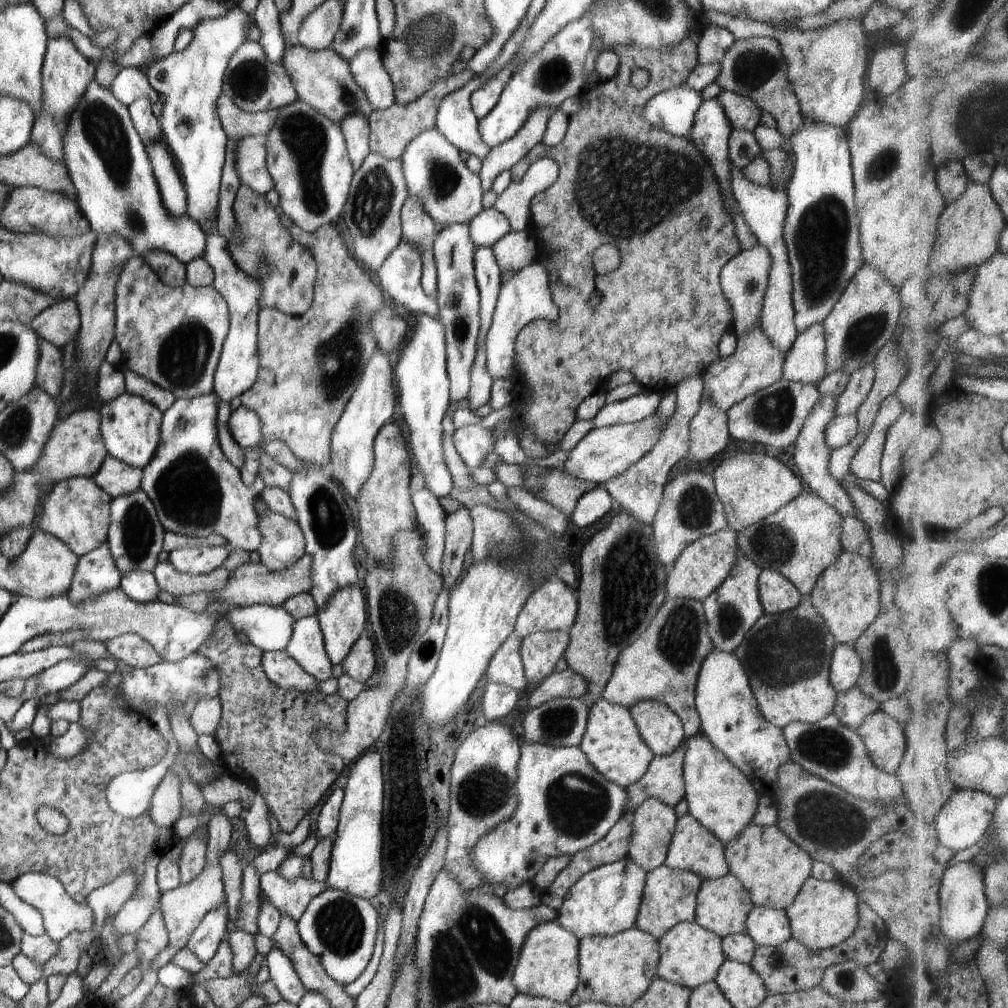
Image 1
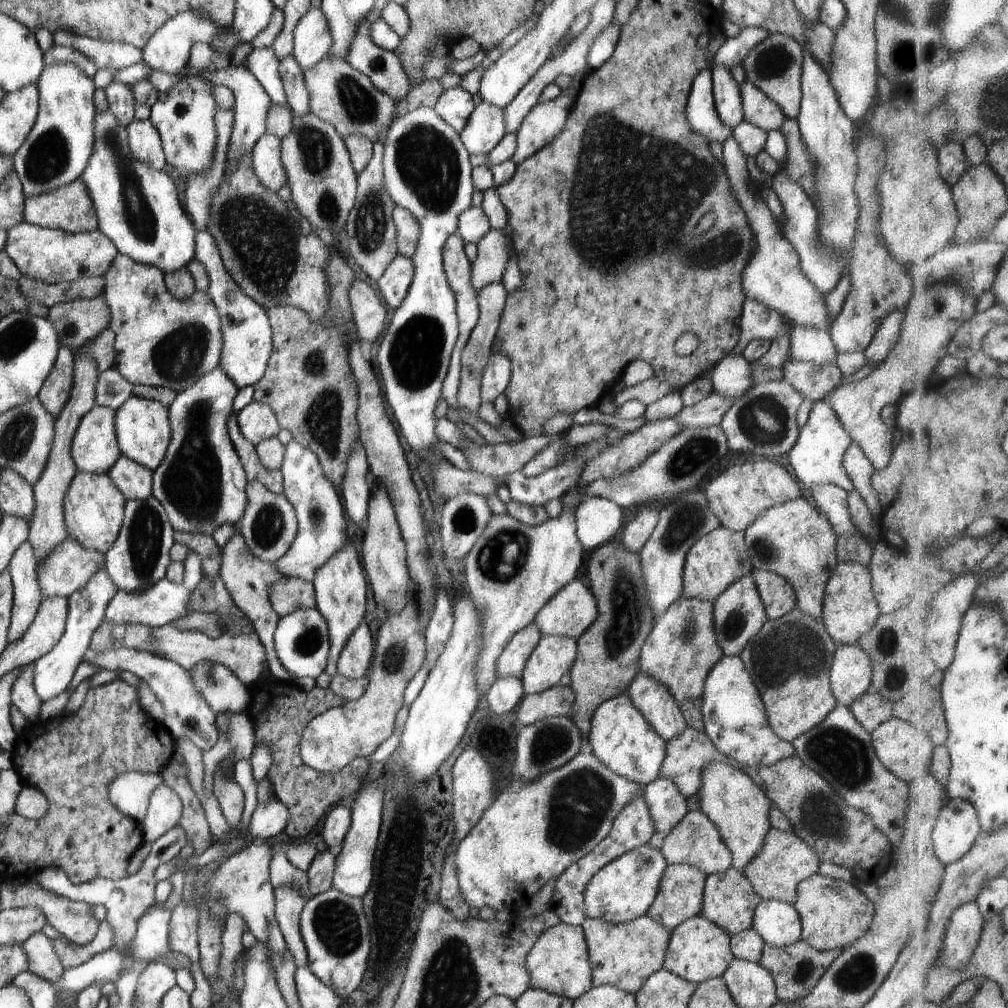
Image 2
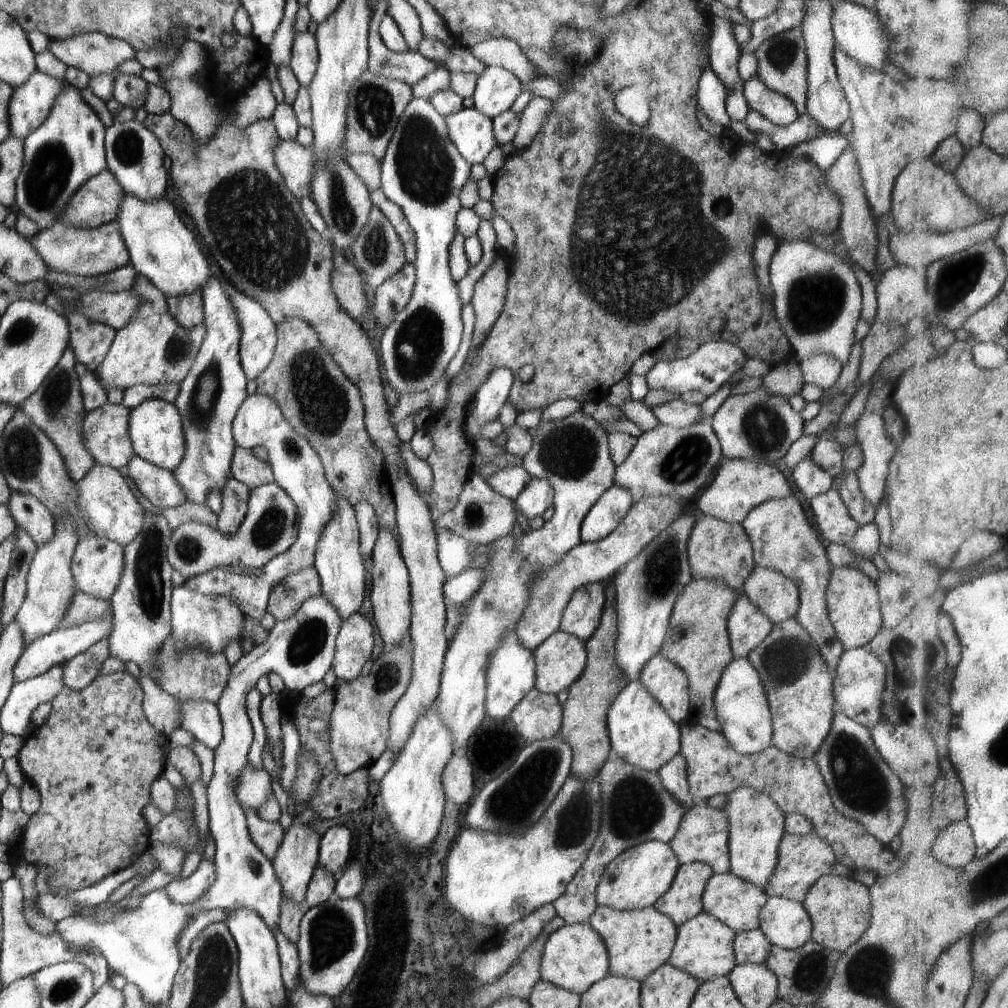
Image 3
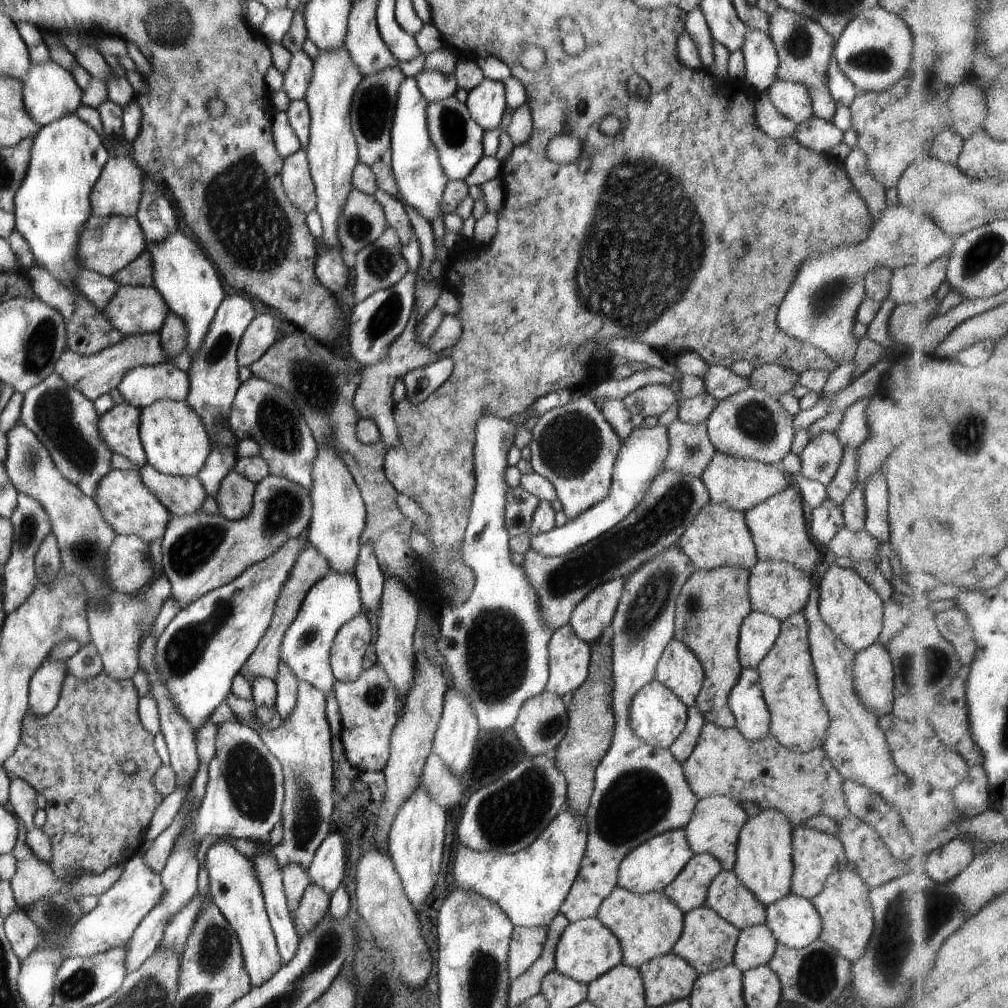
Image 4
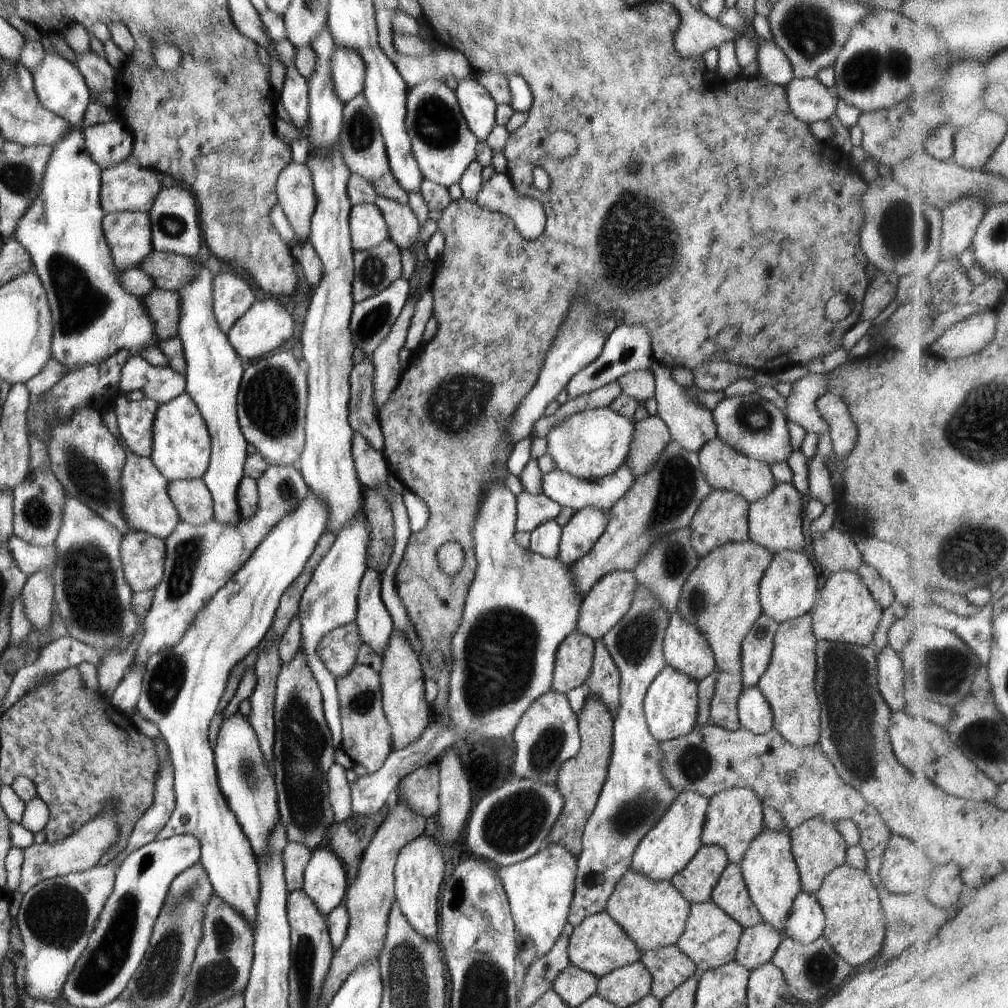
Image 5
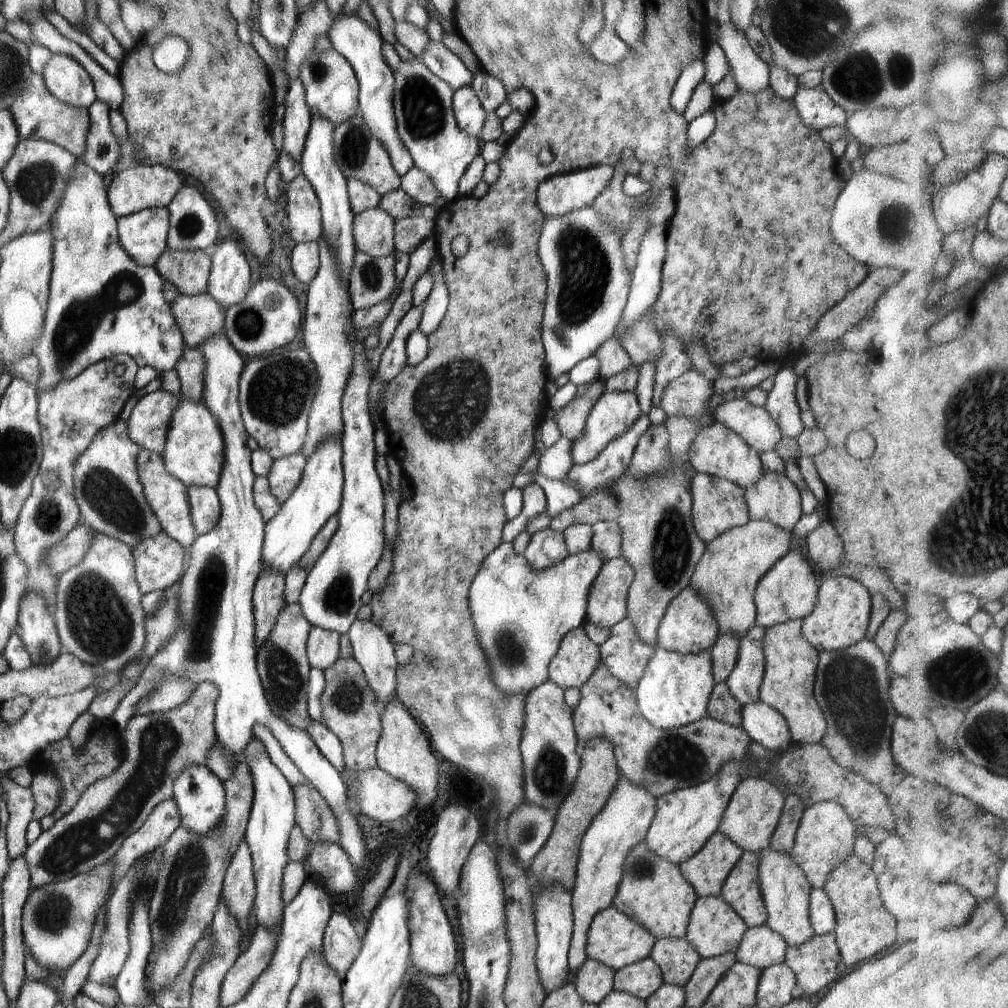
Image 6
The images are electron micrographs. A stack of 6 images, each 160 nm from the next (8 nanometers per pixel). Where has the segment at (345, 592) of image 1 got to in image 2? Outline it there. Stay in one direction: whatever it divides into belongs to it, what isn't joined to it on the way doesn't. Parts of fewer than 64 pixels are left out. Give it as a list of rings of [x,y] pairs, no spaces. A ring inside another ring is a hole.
[[[347,540],[344,548],[316,571],[312,582],[315,588],[316,610],[324,617],[328,625],[329,659],[325,672],[331,675],[337,673],[340,655],[352,633],[363,621],[366,606],[368,606],[363,564],[360,555],[350,541]]]

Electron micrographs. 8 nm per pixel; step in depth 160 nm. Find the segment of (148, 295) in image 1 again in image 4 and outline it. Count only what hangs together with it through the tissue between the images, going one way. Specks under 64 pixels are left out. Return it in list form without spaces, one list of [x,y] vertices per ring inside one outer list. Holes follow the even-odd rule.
[[[154,332],[154,334],[138,334],[138,336],[130,336],[120,340],[118,344],[102,350],[100,354],[96,356],[90,356],[84,358],[78,353],[66,350],[61,358],[58,358],[56,365],[54,366],[54,374],[58,374],[64,384],[68,384],[70,388],[78,390],[84,398],[94,401],[104,394],[112,393],[116,386],[120,385],[122,381],[122,376],[136,368],[136,366],[144,366],[144,364],[150,364],[150,366],[156,366],[156,364],[162,364],[162,362],[168,362],[180,370],[187,372],[190,366],[190,354],[188,350],[184,349],[180,354],[168,358],[164,348],[162,348],[162,342],[160,342],[159,332]]]

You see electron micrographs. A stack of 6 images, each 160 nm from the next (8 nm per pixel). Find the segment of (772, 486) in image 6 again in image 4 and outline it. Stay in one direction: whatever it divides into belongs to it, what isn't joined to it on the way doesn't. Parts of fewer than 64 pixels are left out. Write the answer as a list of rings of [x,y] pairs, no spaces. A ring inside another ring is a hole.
[[[791,484],[777,496],[762,502],[759,506],[745,513],[745,522],[752,536],[758,561],[776,560],[777,562],[792,562],[792,566],[812,574],[819,557],[819,547],[810,541],[808,528],[803,516],[802,496],[796,486]]]

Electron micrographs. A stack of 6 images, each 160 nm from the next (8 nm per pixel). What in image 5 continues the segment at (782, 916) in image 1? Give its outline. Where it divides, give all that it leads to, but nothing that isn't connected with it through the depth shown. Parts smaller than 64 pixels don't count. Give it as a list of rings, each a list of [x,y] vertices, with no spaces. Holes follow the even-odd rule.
[[[801,892],[790,908],[783,936],[808,945],[823,936],[825,915],[814,895]]]

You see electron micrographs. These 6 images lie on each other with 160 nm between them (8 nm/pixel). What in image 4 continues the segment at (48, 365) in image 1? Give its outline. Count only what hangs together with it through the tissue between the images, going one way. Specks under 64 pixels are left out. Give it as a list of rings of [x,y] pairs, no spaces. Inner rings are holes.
[[[54,373],[23,396],[20,423],[40,440],[64,479],[88,498],[96,500],[96,488],[99,488],[100,480],[112,470],[113,453],[100,438],[99,416],[93,402],[64,384],[64,380]]]

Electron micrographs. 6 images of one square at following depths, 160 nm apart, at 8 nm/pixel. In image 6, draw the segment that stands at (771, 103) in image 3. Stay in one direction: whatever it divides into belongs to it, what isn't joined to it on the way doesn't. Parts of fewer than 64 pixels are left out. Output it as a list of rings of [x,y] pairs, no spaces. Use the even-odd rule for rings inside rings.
[[[819,85],[817,88],[799,88],[793,97],[798,116],[805,126],[820,131],[828,126],[845,126],[847,115]]]

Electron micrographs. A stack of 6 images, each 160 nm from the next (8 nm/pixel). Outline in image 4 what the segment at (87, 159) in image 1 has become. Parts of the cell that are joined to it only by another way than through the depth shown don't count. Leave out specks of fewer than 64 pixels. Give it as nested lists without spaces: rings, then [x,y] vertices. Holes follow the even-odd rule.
[[[181,231],[170,234],[168,238],[156,244],[146,241],[144,251],[150,254],[150,260],[152,260],[153,288],[160,292],[169,310],[178,314],[188,328],[185,349],[190,354],[190,366],[192,366],[192,360],[196,358],[196,352],[200,350],[200,344],[226,296],[219,271],[197,244]]]

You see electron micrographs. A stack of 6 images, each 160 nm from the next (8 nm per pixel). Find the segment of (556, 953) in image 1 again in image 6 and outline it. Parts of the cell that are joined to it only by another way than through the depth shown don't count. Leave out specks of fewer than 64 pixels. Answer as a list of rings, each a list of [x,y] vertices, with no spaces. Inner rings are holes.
[[[610,906],[592,920],[592,926],[588,930],[586,952],[588,952],[588,959],[604,962],[608,964],[608,968],[618,971],[651,956],[656,940],[648,928],[634,922],[634,918],[628,918],[628,914],[616,910],[616,906]]]

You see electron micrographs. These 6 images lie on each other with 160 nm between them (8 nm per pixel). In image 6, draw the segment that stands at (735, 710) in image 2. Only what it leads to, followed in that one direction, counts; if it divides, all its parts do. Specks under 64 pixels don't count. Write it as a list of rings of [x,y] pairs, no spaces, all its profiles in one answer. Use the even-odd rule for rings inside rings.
[[[752,702],[742,708],[742,729],[750,740],[766,750],[780,750],[782,746],[796,744],[786,720],[764,702]]]

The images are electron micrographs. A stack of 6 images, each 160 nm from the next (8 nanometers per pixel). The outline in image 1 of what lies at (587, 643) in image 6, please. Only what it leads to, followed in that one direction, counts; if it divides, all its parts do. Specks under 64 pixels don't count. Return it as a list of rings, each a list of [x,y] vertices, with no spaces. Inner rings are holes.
[[[538,632],[530,634],[522,640],[522,648],[520,648],[520,656],[522,656],[522,667],[528,685],[538,685],[544,682],[550,674],[556,672],[557,662],[562,658],[566,648],[568,648],[569,632]]]

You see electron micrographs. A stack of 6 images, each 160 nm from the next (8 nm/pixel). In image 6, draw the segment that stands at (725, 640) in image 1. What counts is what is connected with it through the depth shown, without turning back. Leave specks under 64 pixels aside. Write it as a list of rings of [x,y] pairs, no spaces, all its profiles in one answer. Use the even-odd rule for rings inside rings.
[[[750,626],[748,632],[740,640],[740,652],[736,666],[726,684],[731,696],[742,708],[759,701],[759,691],[764,678],[764,656],[762,656],[762,640],[766,629],[760,626]]]

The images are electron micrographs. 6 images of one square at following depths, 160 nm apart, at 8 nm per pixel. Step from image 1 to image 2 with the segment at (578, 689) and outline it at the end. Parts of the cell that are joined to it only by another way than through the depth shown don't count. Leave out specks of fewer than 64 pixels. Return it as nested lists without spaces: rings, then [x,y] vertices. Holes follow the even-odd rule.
[[[561,684],[539,693],[525,694],[519,704],[518,720],[525,727],[548,717],[569,715],[574,701],[574,691]]]

